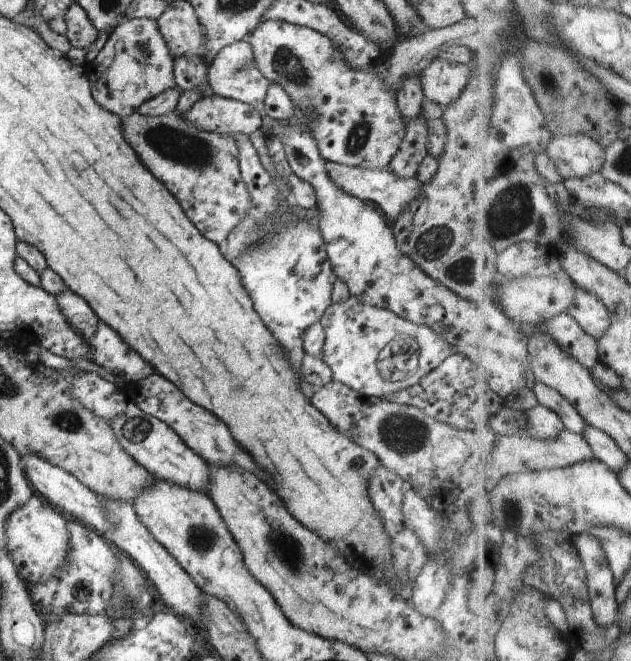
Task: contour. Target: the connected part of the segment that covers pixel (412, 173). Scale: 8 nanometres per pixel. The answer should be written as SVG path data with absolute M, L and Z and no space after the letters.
M424 118L410 120L398 152L390 161L388 170L398 178L409 179L417 176L418 166L428 152L428 125Z

